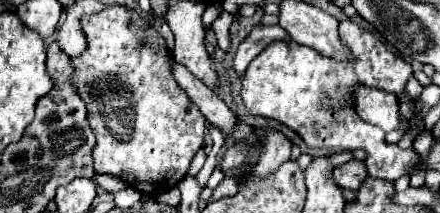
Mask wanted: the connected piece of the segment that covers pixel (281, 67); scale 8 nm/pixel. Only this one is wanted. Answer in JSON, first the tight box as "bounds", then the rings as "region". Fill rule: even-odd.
{"bounds":[244,19,414,181],"region":[[[350,19],[340,23],[340,37],[352,49],[356,57],[354,61],[340,63],[318,55],[310,47],[300,47],[294,41],[270,43],[270,47],[250,61],[244,73],[244,105],[252,115],[276,119],[282,125],[294,129],[312,149],[364,149],[368,153],[366,167],[370,177],[396,181],[400,175],[409,174],[410,167],[414,165],[414,149],[402,151],[398,145],[384,143],[378,127],[368,125],[356,113],[350,113],[350,93],[354,85],[364,83],[368,87],[392,91],[400,97],[408,77],[412,75],[412,65],[402,57],[396,57],[380,39]]]}

